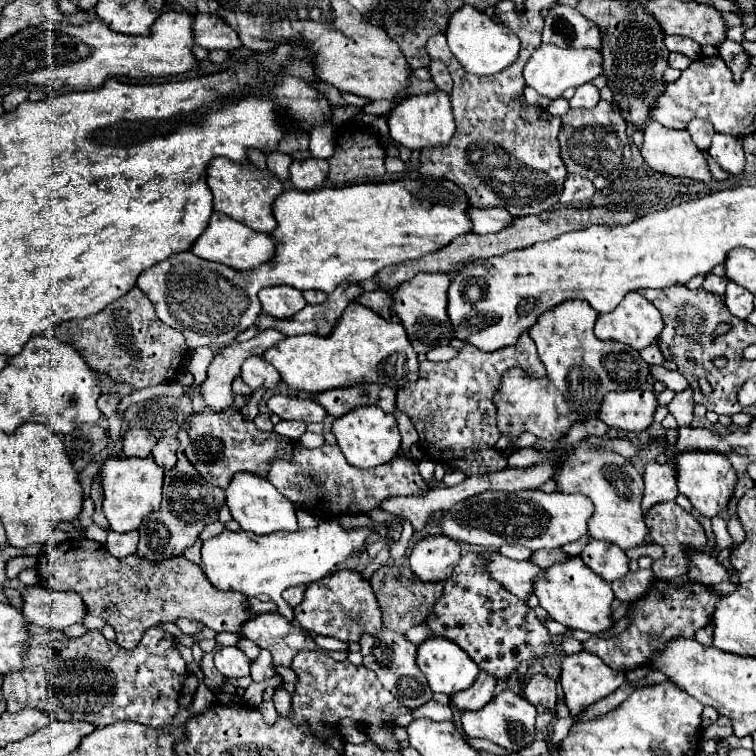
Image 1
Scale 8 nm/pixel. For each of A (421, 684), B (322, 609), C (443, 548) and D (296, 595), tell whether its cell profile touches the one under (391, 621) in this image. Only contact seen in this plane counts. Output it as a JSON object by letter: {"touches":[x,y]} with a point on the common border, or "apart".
{"A":{"touches":[394,631]},"B":{"touches":[379,603]},"C":{"touches":[423,580]},"D":"apart"}

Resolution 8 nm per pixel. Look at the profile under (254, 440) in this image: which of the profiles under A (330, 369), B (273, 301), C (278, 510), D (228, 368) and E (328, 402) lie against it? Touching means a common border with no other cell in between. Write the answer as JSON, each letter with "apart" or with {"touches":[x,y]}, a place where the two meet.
{"A":"apart","B":"apart","C":{"touches":[247,472]},"D":{"touches":[219,411]},"E":"apart"}

